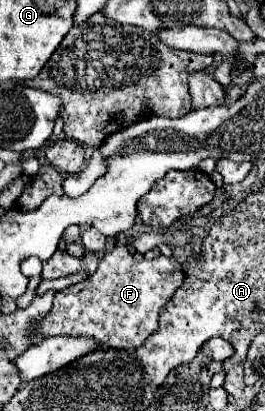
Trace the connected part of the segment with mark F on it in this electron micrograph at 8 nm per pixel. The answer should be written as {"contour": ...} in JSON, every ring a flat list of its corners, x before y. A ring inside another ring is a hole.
{"contour":[[115,245,113,251,105,253,101,257,99,269,83,283,77,283,73,287,67,287,63,291,57,291,53,309,39,321,39,329,33,337,33,345,39,343,41,337,47,335,91,335,103,343,103,347,113,347,113,349,135,349,139,347,151,333,159,329,157,317,159,311,165,307,165,303,173,297,177,287,183,283,183,261,179,255,159,255,155,259,143,259,135,261,133,255,127,251,127,247]]}

